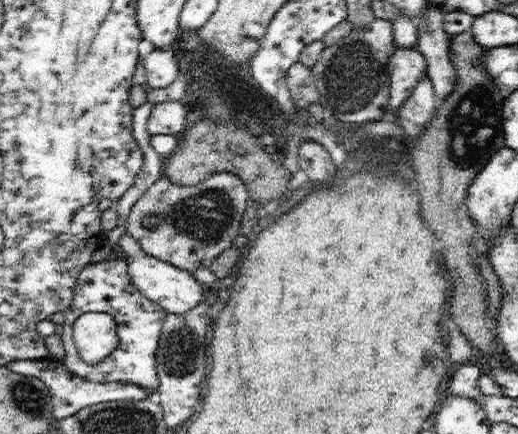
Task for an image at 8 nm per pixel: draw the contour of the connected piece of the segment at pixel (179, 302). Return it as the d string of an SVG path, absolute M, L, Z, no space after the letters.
M128 232L120 238L118 244L124 251L125 259L128 260L128 273L138 291L148 297L150 301L160 304L167 312L186 313L207 298L208 293L205 286L192 272L178 269L167 261L148 255Z

